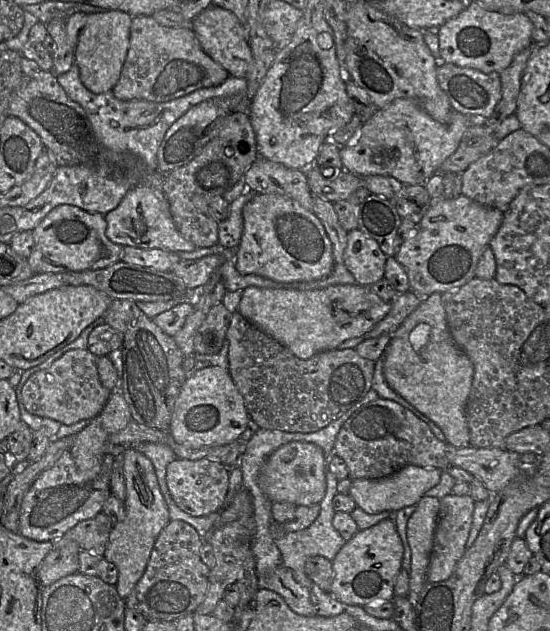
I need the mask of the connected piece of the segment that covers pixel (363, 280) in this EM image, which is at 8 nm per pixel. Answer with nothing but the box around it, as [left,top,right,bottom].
[343,228,386,286]

